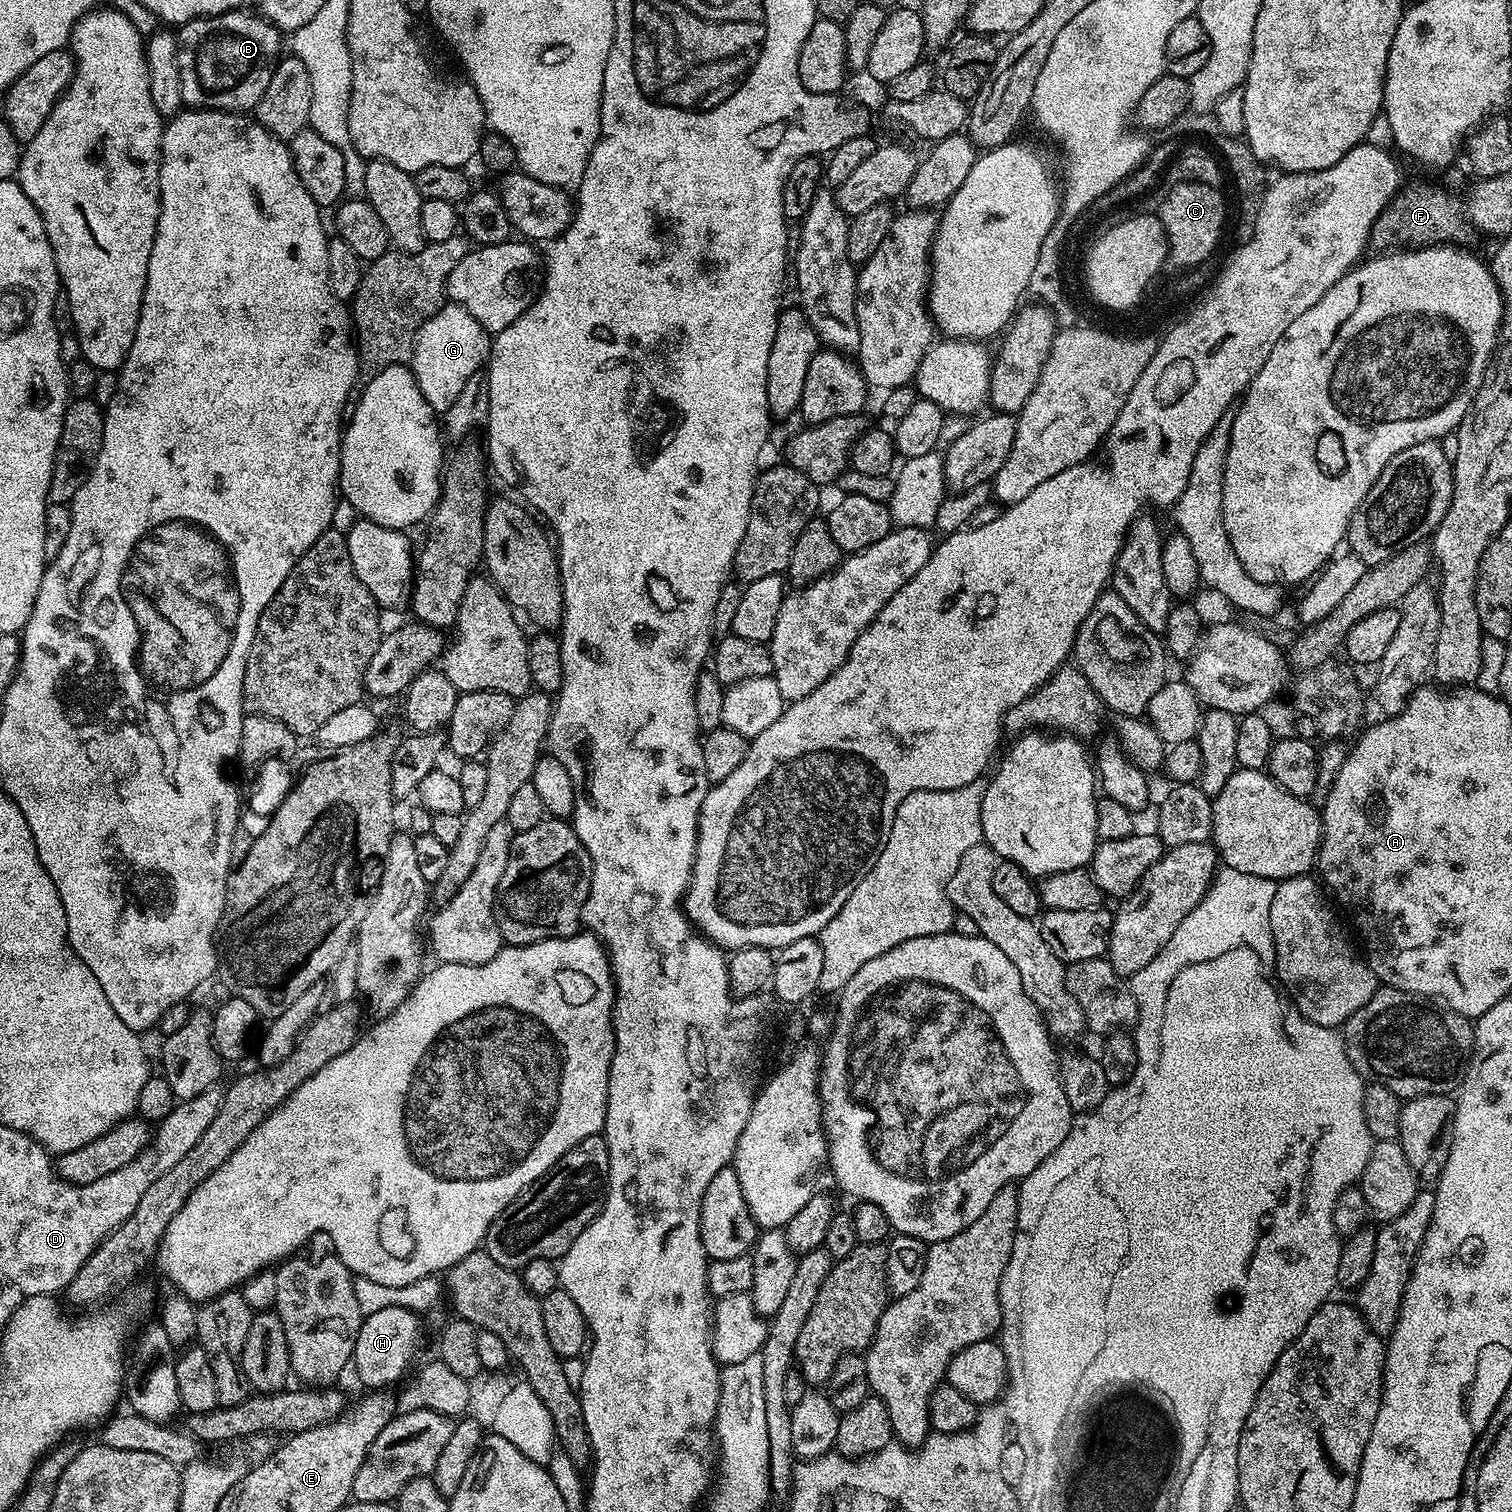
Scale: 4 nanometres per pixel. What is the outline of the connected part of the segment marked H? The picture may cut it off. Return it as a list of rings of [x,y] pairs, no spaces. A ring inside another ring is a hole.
[[[386,1306],[386,1310],[374,1310],[361,1319],[350,1364],[353,1369],[356,1367],[356,1376],[365,1384],[365,1389],[388,1390],[393,1387],[391,1384],[405,1379],[404,1371],[413,1367],[412,1359],[416,1356],[420,1319],[417,1313],[402,1306]]]

